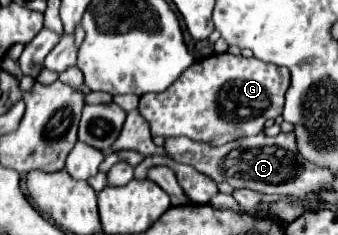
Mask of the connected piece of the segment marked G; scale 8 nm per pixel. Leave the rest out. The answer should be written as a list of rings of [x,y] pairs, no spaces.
[[[218,53],[194,61],[166,91],[140,97],[140,113],[152,127],[152,135],[190,137],[214,147],[232,139],[250,137],[264,129],[266,119],[276,119],[284,109],[284,93],[290,87],[286,67],[254,57]]]

